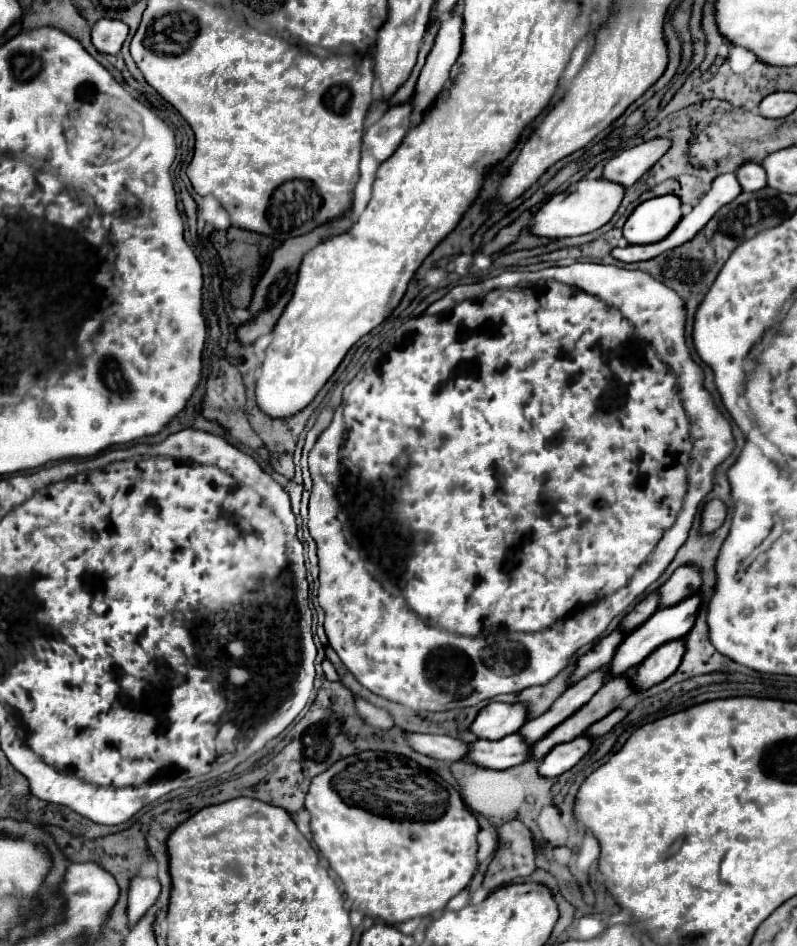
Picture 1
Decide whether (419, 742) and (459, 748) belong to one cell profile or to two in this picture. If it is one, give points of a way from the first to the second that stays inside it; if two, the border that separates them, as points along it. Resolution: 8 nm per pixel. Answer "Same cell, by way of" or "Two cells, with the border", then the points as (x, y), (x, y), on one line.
Same cell, by way of (453, 751)

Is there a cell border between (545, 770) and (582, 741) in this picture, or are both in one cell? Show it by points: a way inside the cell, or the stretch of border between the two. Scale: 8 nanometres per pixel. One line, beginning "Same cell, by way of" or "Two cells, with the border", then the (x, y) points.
Same cell, by way of (555, 758)

